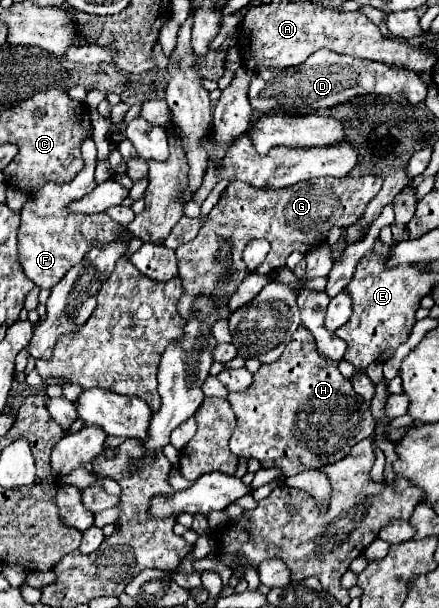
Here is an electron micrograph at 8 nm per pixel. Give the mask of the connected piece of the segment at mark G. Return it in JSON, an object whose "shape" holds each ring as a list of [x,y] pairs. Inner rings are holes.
{"shape":[[[363,176],[363,178],[313,178],[307,182],[299,182],[295,186],[283,188],[283,190],[259,190],[243,182],[231,182],[225,188],[225,196],[219,198],[215,208],[209,212],[205,224],[201,226],[199,234],[193,242],[179,246],[177,252],[177,264],[179,264],[179,276],[185,282],[185,296],[179,300],[179,314],[189,320],[195,318],[193,302],[199,294],[210,295],[217,288],[217,276],[221,274],[221,268],[213,262],[213,256],[217,254],[219,242],[229,240],[233,246],[233,262],[231,270],[235,272],[233,278],[229,278],[227,284],[221,286],[222,294],[211,296],[223,304],[233,296],[237,286],[243,282],[247,274],[247,266],[241,260],[243,248],[255,240],[265,238],[271,244],[271,250],[267,254],[267,260],[257,266],[253,272],[271,276],[279,268],[285,266],[285,260],[291,252],[307,252],[311,246],[323,242],[327,238],[327,232],[331,226],[347,228],[359,220],[369,200],[379,192],[383,184],[381,176]]]}

